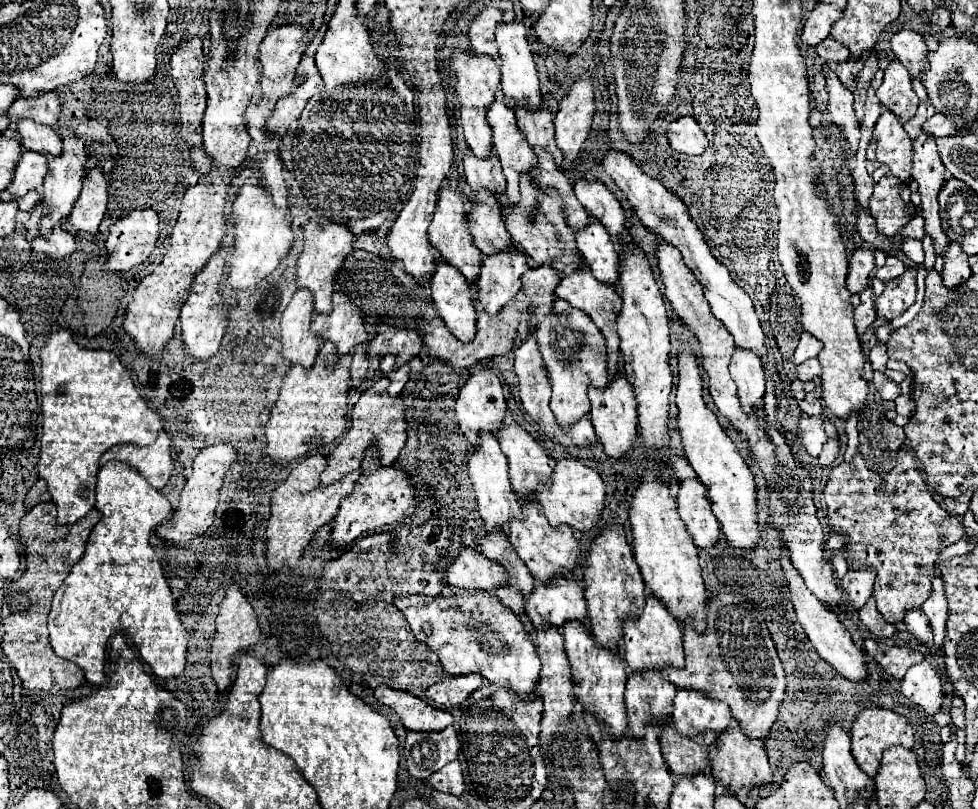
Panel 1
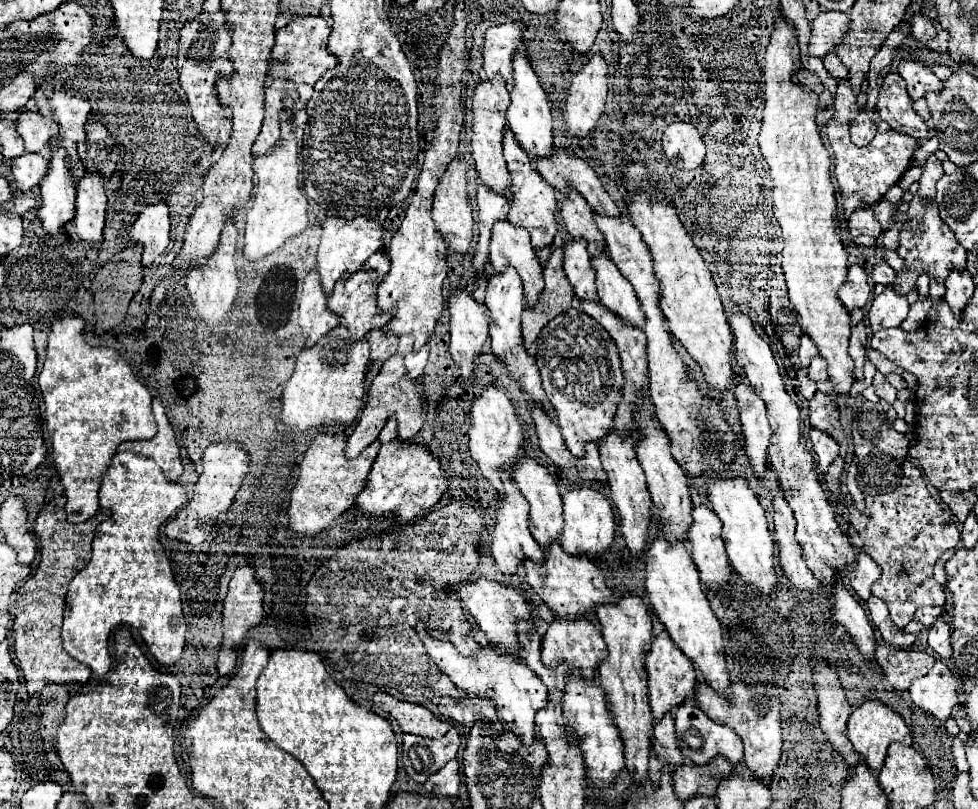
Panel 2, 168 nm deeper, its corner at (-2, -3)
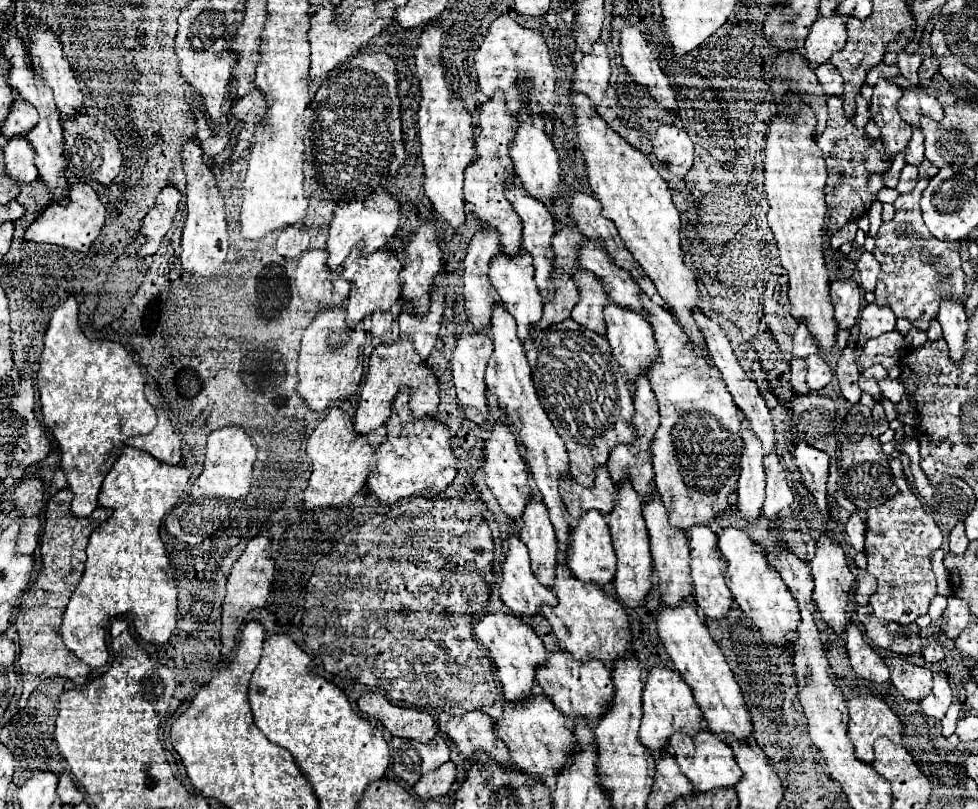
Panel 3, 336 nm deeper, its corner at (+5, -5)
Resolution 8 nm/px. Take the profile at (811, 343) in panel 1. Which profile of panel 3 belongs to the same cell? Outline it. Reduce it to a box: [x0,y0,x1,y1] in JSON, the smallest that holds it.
[794,323,818,357]

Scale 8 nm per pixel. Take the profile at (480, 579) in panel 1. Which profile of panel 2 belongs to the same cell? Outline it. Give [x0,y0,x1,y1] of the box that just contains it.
[459,577,531,653]

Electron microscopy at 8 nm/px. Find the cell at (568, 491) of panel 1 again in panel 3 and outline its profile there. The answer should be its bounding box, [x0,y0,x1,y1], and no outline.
[568,511,616,587]

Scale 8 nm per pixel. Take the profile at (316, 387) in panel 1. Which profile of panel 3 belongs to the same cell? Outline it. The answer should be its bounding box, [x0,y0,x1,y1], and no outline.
[298,307,366,411]

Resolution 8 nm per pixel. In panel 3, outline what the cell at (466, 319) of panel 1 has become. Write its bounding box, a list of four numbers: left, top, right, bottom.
[452,333,492,425]

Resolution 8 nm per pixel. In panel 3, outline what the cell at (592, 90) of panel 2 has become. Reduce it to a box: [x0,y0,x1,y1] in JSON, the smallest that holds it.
[572,43,610,107]

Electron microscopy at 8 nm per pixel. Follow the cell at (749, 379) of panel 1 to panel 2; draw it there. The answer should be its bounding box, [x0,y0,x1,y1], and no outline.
[733,383,771,477]

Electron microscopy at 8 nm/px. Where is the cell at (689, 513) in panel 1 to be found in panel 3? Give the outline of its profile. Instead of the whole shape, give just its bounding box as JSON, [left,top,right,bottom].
[688,527,732,619]

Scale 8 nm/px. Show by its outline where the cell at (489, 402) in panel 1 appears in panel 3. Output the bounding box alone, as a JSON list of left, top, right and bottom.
[482,421,532,519]

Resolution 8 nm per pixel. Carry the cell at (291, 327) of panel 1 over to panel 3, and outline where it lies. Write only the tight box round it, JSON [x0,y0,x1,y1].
[296,251,350,305]

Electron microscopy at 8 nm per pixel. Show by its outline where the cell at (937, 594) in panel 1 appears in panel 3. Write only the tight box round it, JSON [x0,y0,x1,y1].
[924,641,944,663]

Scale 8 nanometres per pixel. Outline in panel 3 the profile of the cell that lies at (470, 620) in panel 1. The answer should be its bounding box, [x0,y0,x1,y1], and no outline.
[496,693,572,783]

